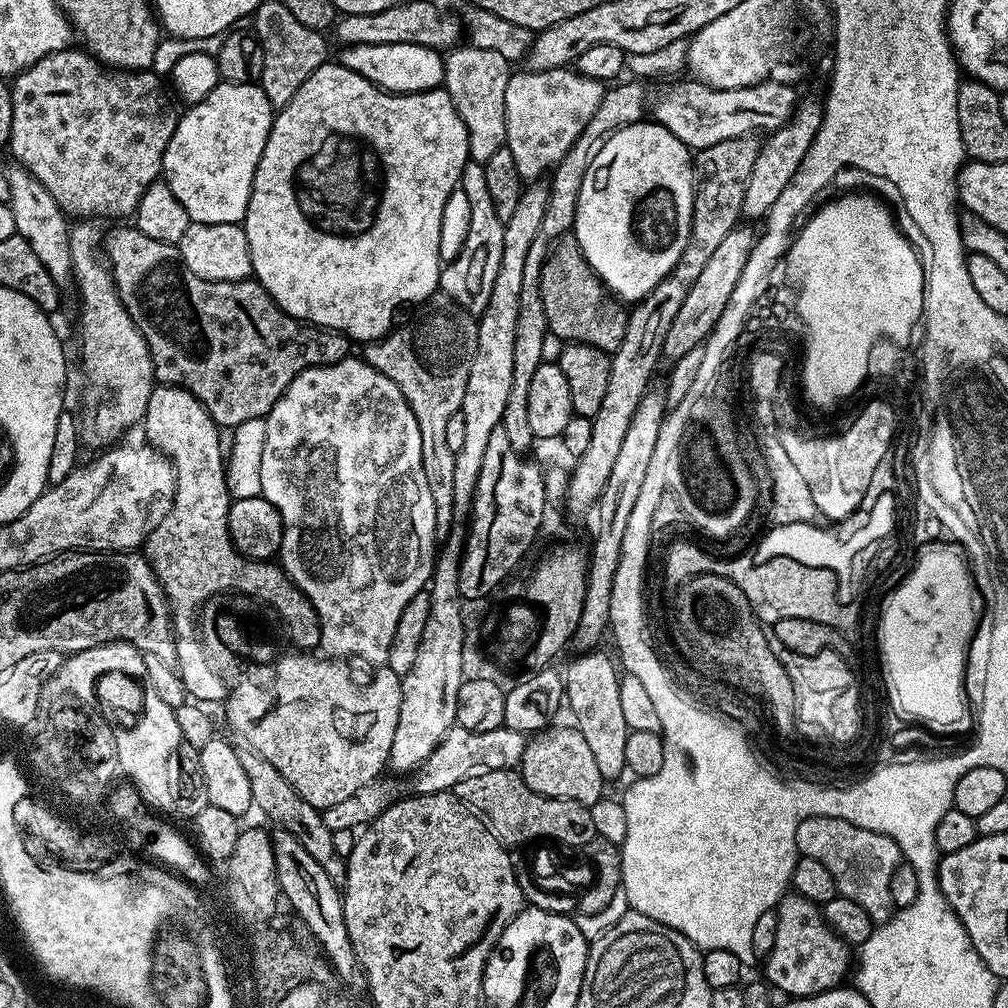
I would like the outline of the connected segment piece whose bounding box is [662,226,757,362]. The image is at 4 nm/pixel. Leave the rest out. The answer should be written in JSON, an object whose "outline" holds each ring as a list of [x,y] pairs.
{"outline":[[[737,226],[726,234],[724,241],[716,247],[714,255],[706,259],[706,266],[699,278],[690,286],[686,299],[682,302],[678,314],[674,314],[674,322],[670,322],[670,330],[666,330],[663,359],[675,362],[690,350],[701,347],[708,335],[714,330],[718,318],[722,318],[722,310],[726,310],[726,302],[730,302],[730,294],[734,294],[734,286],[738,286],[738,278],[746,267],[746,258],[750,258],[750,250],[756,245],[757,233],[744,226]]]}

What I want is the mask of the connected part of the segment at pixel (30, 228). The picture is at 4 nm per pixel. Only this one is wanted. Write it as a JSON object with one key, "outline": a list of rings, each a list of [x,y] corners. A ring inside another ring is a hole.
{"outline":[[[12,166],[8,173],[8,199],[7,205],[12,208],[14,216],[15,235],[21,236],[26,242],[30,242],[30,250],[38,254],[42,266],[50,270],[50,276],[54,282],[64,286],[72,280],[72,259],[70,258],[70,231],[69,217],[60,209],[58,202],[54,202],[54,194],[34,178],[24,168]]]}

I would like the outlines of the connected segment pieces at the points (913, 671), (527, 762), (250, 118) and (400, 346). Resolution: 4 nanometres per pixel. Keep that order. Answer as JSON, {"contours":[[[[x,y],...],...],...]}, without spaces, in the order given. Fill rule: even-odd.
{"contours":[[[[928,549],[928,552],[924,554],[924,560],[920,560],[920,568],[916,568],[916,572],[912,572],[912,580],[908,580],[908,584],[904,584],[904,588],[894,590],[892,600],[888,600],[888,608],[884,608],[884,670],[887,670],[888,672],[888,692],[892,692],[892,704],[896,704],[896,712],[900,712],[900,716],[910,716],[910,725],[914,722],[924,720],[924,724],[932,724],[932,732],[936,732],[938,734],[950,734],[953,736],[954,734],[960,733],[961,729],[966,726],[966,714],[964,714],[964,708],[966,708],[966,704],[968,704],[968,700],[970,700],[970,692],[968,692],[968,688],[966,688],[966,680],[968,680],[968,678],[972,678],[972,648],[976,645],[976,643],[978,643],[978,641],[980,641],[980,631],[982,630],[980,628],[976,628],[976,624],[979,624],[980,618],[976,618],[976,622],[972,622],[972,620],[974,620],[972,616],[976,616],[976,612],[972,612],[972,606],[986,606],[985,604],[972,604],[972,600],[980,600],[983,597],[980,595],[980,592],[972,592],[972,586],[976,586],[976,583],[970,584],[972,580],[972,576],[968,576],[968,582],[966,582],[966,578],[964,578],[964,572],[962,572],[962,568],[960,568],[959,549]]],[[[549,726],[543,732],[535,733],[525,743],[518,769],[520,776],[526,786],[534,790],[534,794],[542,794],[555,800],[573,800],[591,809],[594,802],[605,799],[606,781],[598,770],[594,753],[580,731],[574,726],[556,727]]],[[[221,82],[214,90],[210,90],[210,94],[206,94],[202,102],[191,105],[187,111],[185,116],[183,113],[177,119],[174,138],[170,138],[170,146],[166,146],[162,179],[170,186],[170,190],[174,190],[174,198],[186,206],[186,214],[191,223],[240,224],[250,202],[258,158],[262,158],[266,138],[272,129],[272,104],[260,89],[259,83]]],[[[443,294],[429,296],[419,305],[418,311],[420,313],[401,328],[400,325],[393,327],[380,340],[365,343],[362,359],[395,382],[410,410],[414,410],[414,418],[418,418],[418,431],[422,437],[422,474],[426,474],[426,486],[430,486],[430,494],[434,497],[436,539],[443,542],[453,532],[452,516],[457,515],[454,506],[456,452],[446,443],[446,426],[450,418],[460,412],[466,394],[470,366],[478,350],[478,320]]]]}

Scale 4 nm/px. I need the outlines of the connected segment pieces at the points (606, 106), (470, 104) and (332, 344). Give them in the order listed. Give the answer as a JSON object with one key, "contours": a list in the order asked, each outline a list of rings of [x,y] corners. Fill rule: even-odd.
{"contours":[[[[636,78],[629,81],[629,84],[616,82],[605,87],[602,102],[598,102],[598,110],[594,110],[594,118],[586,122],[586,130],[582,130],[574,146],[570,146],[570,150],[556,163],[550,173],[552,181],[547,181],[546,184],[548,190],[546,214],[542,214],[542,226],[538,226],[538,238],[534,238],[534,242],[530,245],[530,254],[526,254],[526,270],[522,273],[522,298],[518,301],[518,330],[514,330],[514,382],[510,382],[510,398],[506,398],[506,410],[500,419],[514,450],[519,452],[527,453],[528,447],[534,444],[526,401],[530,395],[530,381],[534,379],[534,370],[538,370],[538,366],[546,360],[544,343],[550,340],[546,310],[542,306],[540,293],[544,264],[548,261],[548,254],[552,251],[552,245],[557,238],[575,229],[578,194],[582,194],[582,178],[586,178],[586,170],[590,170],[590,162],[594,162],[594,157],[598,155],[598,150],[602,150],[606,138],[619,128],[639,124],[645,119],[644,88],[640,85],[643,83]]],[[[457,46],[444,56],[444,91],[450,94],[462,122],[466,122],[471,163],[484,164],[506,144],[506,82],[510,61],[495,50]]],[[[134,226],[116,228],[109,236],[107,233],[106,255],[109,264],[112,265],[112,277],[118,294],[122,298],[122,306],[126,306],[130,318],[134,318],[134,326],[138,326],[142,338],[146,338],[146,346],[150,350],[156,380],[160,384],[177,385],[185,388],[190,394],[194,394],[194,398],[198,398],[198,402],[202,402],[202,406],[206,406],[210,418],[221,429],[234,430],[242,422],[265,419],[269,410],[274,406],[274,402],[278,402],[278,398],[282,398],[286,386],[290,386],[290,382],[294,382],[294,378],[298,374],[302,374],[302,370],[336,364],[339,360],[349,359],[350,341],[347,336],[342,335],[341,332],[333,332],[330,328],[317,328],[315,324],[305,324],[304,321],[296,320],[290,314],[286,314],[272,301],[272,295],[264,289],[259,280],[249,278],[238,282],[210,282],[206,278],[198,278],[198,274],[190,274],[190,270],[180,263],[180,249],[177,245],[146,238],[146,234],[142,234]]]]}

